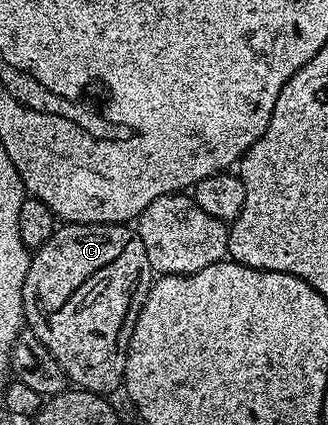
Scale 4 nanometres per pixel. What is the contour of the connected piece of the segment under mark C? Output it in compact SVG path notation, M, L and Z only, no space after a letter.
M67 223L61 226L58 226L57 230L53 232L53 235L44 243L42 247L36 248L32 252L31 258L28 260L27 266L25 268L25 284L23 285L23 309L25 310L25 323L27 324L28 330L32 331L33 336L36 337L44 347L46 347L51 353L51 357L55 357L55 361L59 361L59 365L63 369L66 380L74 388L80 389L82 391L93 391L96 395L105 395L110 393L122 386L125 381L125 366L127 365L127 353L125 352L129 348L129 338L133 332L133 321L134 317L141 312L141 307L145 303L145 298L149 292L150 287L153 285L153 280L155 278L155 272L153 266L147 261L147 249L143 249L143 241L139 241L136 230L132 226L122 225L120 223Z

